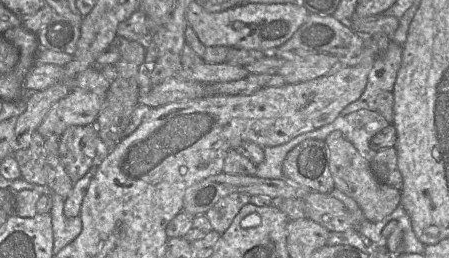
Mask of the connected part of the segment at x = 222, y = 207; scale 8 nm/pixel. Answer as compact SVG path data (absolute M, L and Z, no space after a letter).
M232 193L220 199L204 215L211 223L212 229L223 234L232 224L241 208L250 203L251 196L245 193Z

